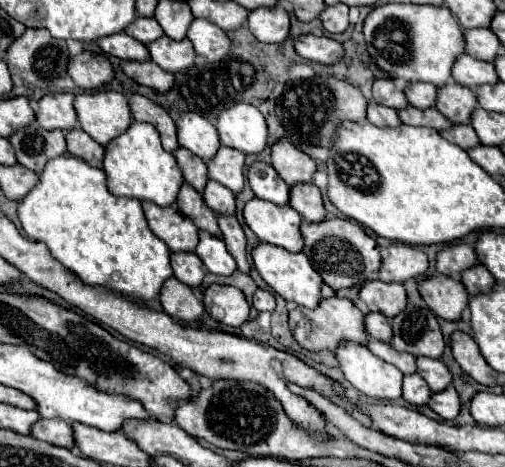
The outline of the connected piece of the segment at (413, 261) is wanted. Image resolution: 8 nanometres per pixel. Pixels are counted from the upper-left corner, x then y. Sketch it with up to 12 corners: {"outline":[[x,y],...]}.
{"outline":[[391,244],[379,270],[383,282],[407,282],[427,272],[421,250]]}

